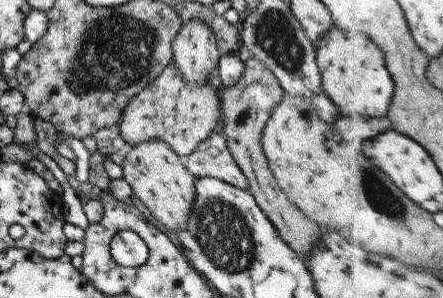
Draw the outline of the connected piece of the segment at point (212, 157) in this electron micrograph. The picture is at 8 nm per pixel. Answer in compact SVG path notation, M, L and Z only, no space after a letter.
M214 132L183 159L185 167L195 177L210 175L250 192L248 179L232 158L222 133Z

